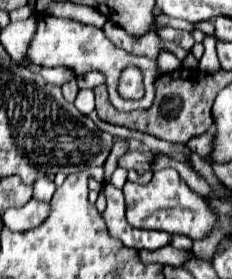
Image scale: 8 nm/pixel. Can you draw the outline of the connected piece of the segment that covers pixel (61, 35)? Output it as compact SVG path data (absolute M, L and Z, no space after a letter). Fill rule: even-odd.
M41 16L39 18L39 26L37 26L37 34L35 34L35 40L31 44L31 50L29 50L29 56L31 56L31 62L33 64L39 64L39 66L45 66L45 68L55 68L55 66L63 66L63 68L69 68L73 70L77 76L79 74L87 74L91 70L97 70L105 76L105 86L107 86L107 92L109 92L109 98L111 98L111 104L115 106L115 110L119 112L131 112L131 110L147 110L151 108L151 102L155 98L155 78L159 78L159 74L163 74L163 70L159 68L157 60L149 60L145 56L135 56L135 54L129 54L121 48L117 48L107 36L103 30L95 28L95 26L87 26L87 24L81 24L77 20L67 20L67 18L55 18L55 16ZM129 64L135 64L141 72L143 72L143 78L145 78L145 84L147 84L147 94L143 100L123 100L119 94L117 94L117 80L119 80L119 74L125 66Z

